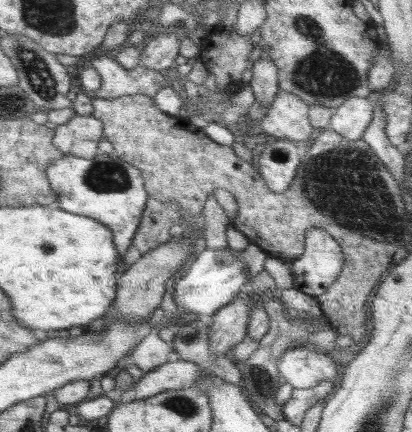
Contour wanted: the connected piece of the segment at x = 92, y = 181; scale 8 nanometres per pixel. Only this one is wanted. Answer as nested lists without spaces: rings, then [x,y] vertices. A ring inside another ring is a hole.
[[[101,152],[92,159],[64,154],[59,160],[52,160],[45,172],[57,195],[55,206],[64,212],[93,217],[113,231],[113,242],[119,253],[115,275],[119,278],[130,266],[125,263],[124,256],[132,243],[149,198],[141,173],[136,166],[118,156]]]

